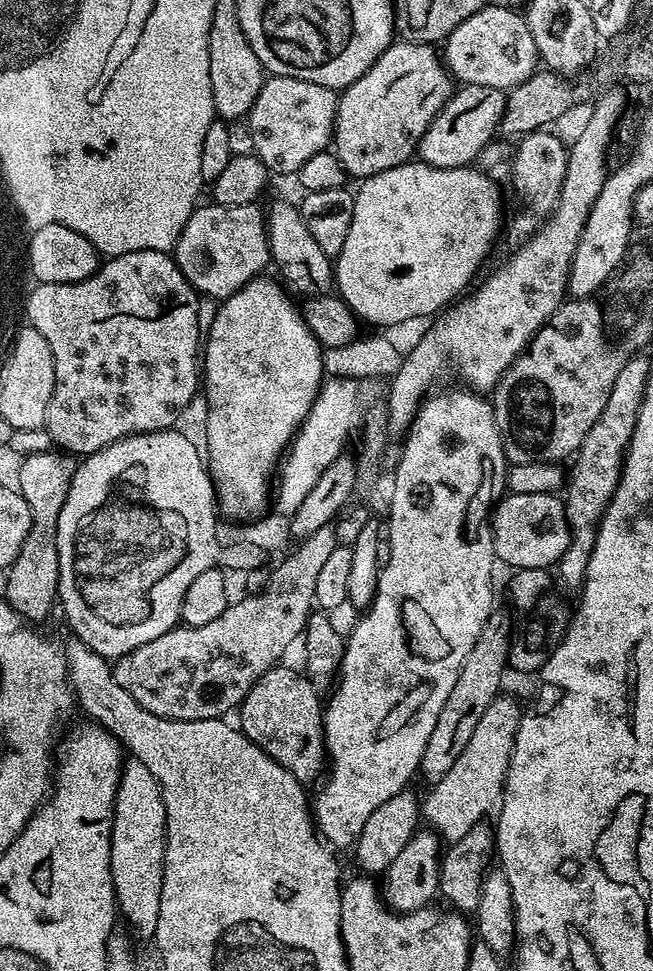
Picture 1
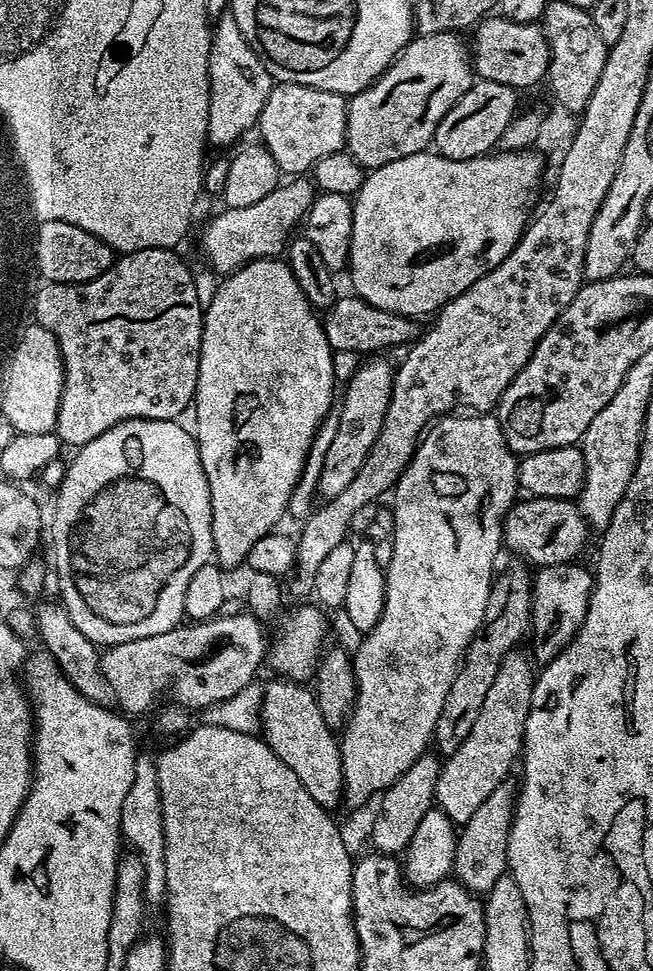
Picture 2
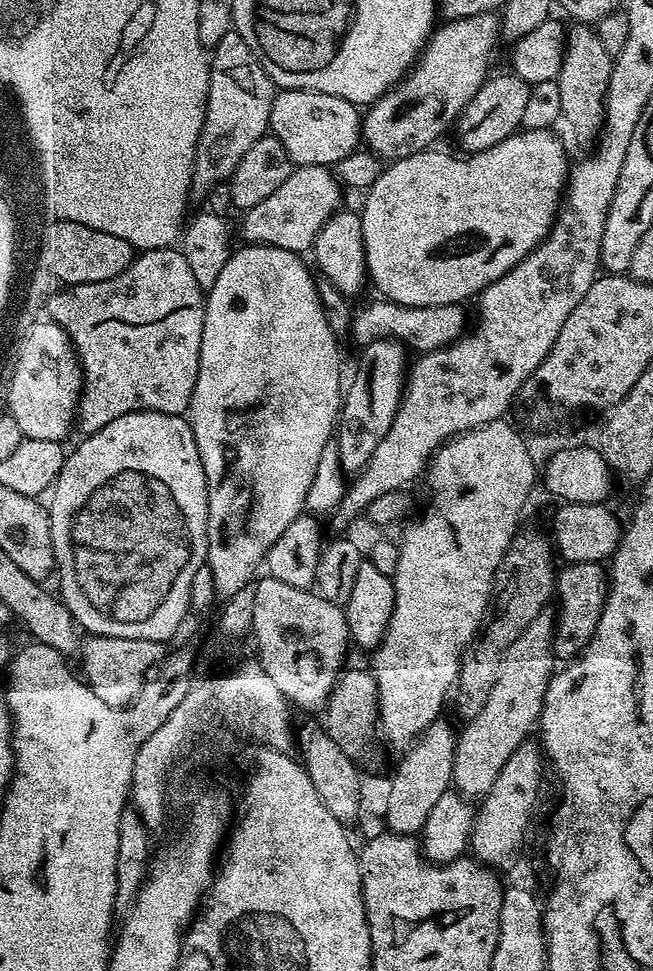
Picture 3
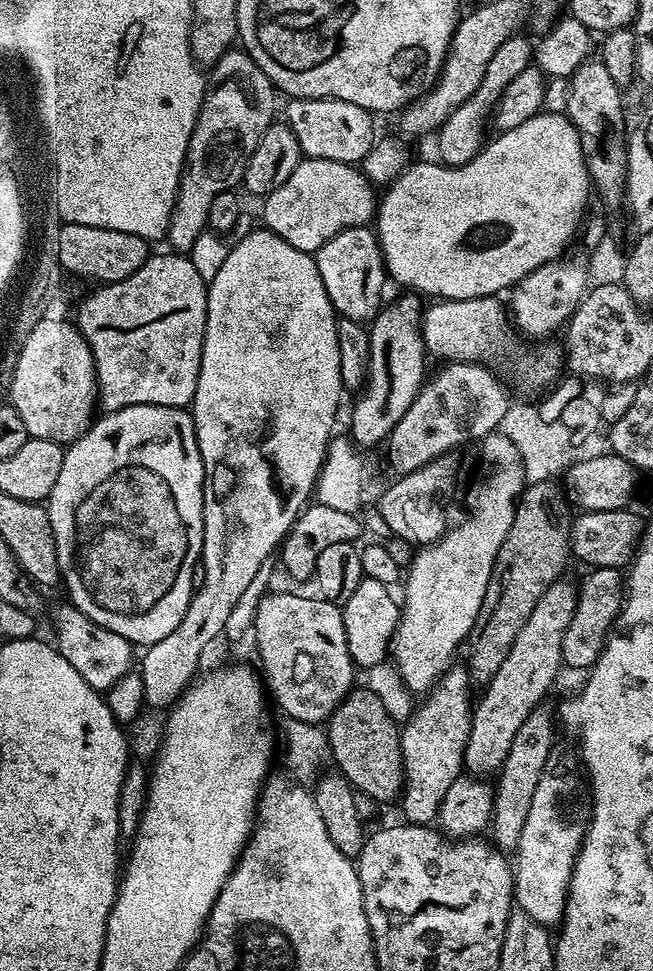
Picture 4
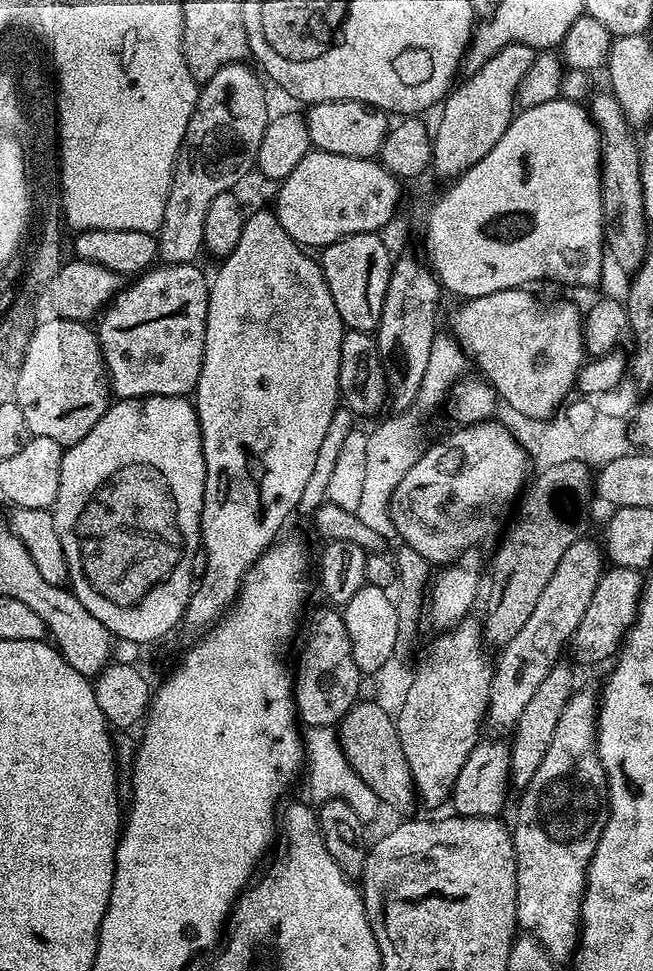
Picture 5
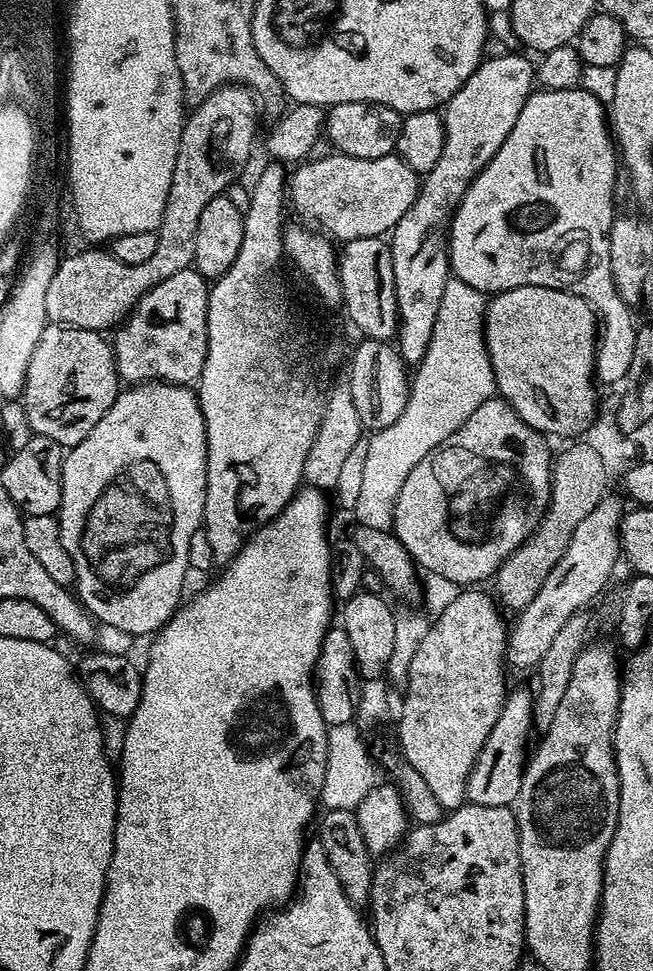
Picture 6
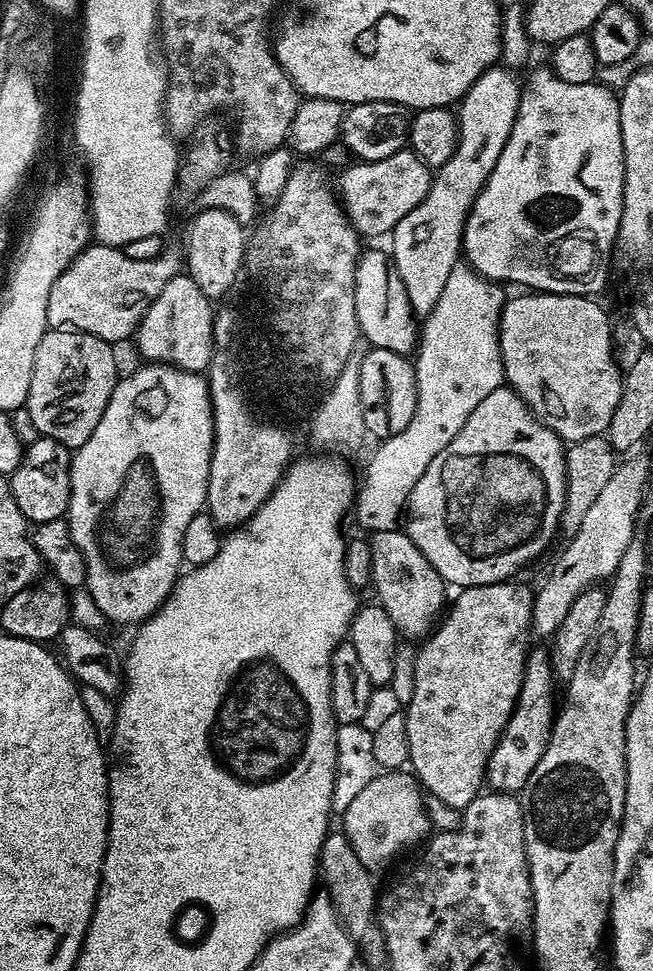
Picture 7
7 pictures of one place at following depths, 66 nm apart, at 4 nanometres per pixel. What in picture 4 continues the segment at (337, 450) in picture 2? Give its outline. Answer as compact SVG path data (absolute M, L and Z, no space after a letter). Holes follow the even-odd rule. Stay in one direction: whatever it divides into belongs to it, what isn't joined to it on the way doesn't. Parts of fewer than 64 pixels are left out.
M400 294L397 300L383 305L370 321L368 333L368 379L352 408L352 444L361 449L383 445L398 426L402 414L410 410L410 402L420 392L426 379L426 349L420 333L425 305L416 294ZM421 303L421 304L420 304ZM364 447L364 448L363 448Z

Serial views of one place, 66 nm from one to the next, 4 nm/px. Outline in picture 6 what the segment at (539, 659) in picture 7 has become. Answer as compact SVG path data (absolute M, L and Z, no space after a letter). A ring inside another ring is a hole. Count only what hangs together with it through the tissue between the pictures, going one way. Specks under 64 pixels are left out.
M516 688L513 692L511 689L505 695L502 714L498 714L498 722L494 722L494 730L490 730L490 734L470 770L467 803L478 806L494 806L495 808L507 808L515 805L518 790L522 790L524 765L530 759L528 739L534 736L533 703L534 696L529 689L528 692L524 688Z

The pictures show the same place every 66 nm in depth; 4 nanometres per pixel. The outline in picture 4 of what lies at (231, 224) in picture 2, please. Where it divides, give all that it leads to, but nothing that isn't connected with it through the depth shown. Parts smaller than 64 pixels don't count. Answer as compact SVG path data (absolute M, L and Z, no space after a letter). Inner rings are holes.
M304 158L294 170L294 174L290 174L290 178L286 178L282 186L278 186L278 190L263 197L262 204L264 204L263 227L278 234L278 238L286 238L286 242L290 242L294 250L315 254L321 246L330 242L330 238L334 238L334 234L347 228L362 228L371 225L378 207L378 192L372 181L357 165L330 162L326 158L313 160Z

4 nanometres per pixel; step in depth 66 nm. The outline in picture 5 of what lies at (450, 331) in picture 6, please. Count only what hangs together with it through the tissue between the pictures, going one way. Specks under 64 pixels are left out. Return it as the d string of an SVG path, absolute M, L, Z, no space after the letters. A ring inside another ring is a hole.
M438 334L434 338L434 346L430 346L430 359L426 366L426 374L422 377L422 386L418 386L418 394L414 405L415 410L404 410L399 414L394 414L396 416L384 421L376 429L367 433L366 475L363 477L362 498L359 499L358 508L354 514L358 518L358 522L362 522L362 526L368 527L369 530L374 530L374 534L378 534L381 538L396 536L396 527L390 518L390 498L394 494L398 482L402 482L402 478L406 478L406 470L410 470L410 466L414 466L414 462L418 462L422 451L422 443L420 444L420 416L416 411L432 412L443 400L445 403L449 399L452 389L460 383L462 377L467 373L464 372L467 368L470 368L470 360L464 349L460 347L460 343L451 335Z

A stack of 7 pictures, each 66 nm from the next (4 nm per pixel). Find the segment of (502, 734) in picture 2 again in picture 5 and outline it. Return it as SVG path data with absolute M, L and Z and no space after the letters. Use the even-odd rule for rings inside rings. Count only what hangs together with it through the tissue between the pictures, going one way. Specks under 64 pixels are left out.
M576 539L574 546L562 554L562 562L558 562L550 583L542 589L526 626L522 626L522 630L518 630L518 634L514 634L514 638L510 638L510 642L499 649L497 656L500 657L494 660L492 693L486 717L489 725L515 729L518 714L526 710L530 697L561 659L560 651L563 648L565 651L578 622L582 622L582 614L586 614L586 606L590 606L590 598L594 596L600 575L606 571L606 556L601 545L591 544L584 539Z

